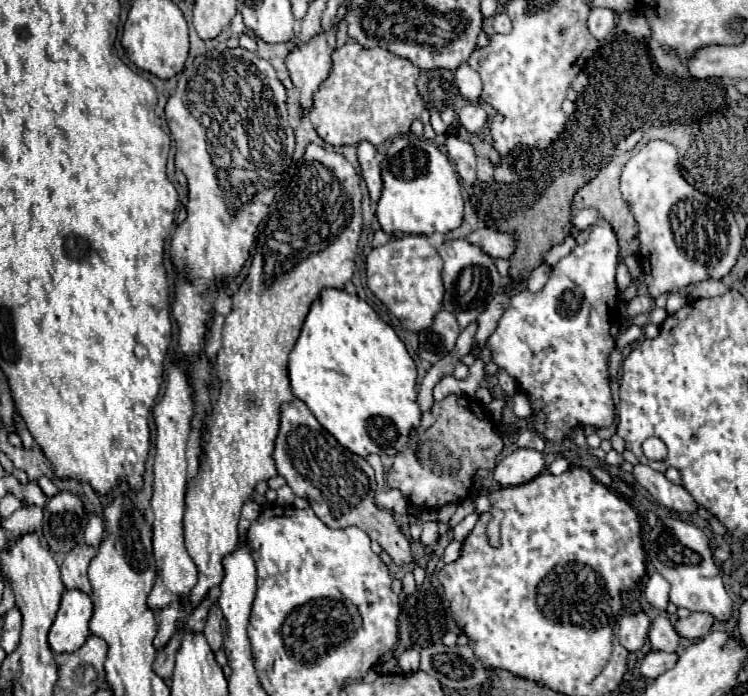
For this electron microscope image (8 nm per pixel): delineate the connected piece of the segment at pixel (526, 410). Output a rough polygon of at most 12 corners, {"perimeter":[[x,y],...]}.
{"perimeter":[[523,392],[515,394],[513,412],[519,418],[533,414],[531,402]]}

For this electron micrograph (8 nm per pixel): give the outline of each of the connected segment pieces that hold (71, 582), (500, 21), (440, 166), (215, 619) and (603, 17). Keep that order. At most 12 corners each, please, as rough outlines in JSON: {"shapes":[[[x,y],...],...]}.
{"shapes":[[[79,544],[61,562],[65,588],[91,594],[87,566],[97,548]],[[505,12],[493,16],[493,30],[511,34],[511,18]],[[399,136],[381,162],[383,232],[461,226],[457,174],[433,142]],[[217,600],[209,608],[203,630],[213,652],[223,646],[221,620]],[[593,8],[589,32],[603,44],[615,28],[615,12]]]}

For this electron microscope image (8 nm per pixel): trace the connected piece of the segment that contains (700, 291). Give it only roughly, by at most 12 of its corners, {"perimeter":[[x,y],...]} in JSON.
{"perimeter":[[709,278],[695,284],[689,296],[713,298],[725,294],[723,282]]}

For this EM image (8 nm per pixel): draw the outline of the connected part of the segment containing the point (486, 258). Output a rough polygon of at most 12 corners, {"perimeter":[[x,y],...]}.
{"perimeter":[[445,240],[443,308],[461,328],[501,290],[495,258]]}

